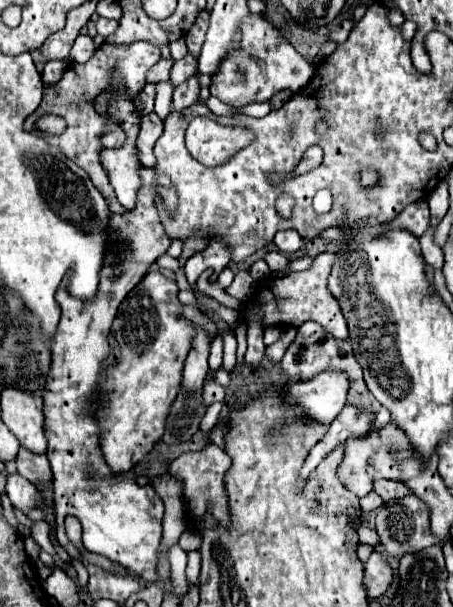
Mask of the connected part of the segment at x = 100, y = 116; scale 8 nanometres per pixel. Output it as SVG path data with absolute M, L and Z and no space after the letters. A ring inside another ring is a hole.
M134 41L130 45L104 43L86 63L72 63L64 71L64 75L58 83L44 85L44 99L42 99L40 107L36 109L36 113L24 121L24 129L34 133L32 125L44 113L56 113L56 115L64 117L68 123L68 129L58 137L48 137L48 143L58 147L70 161L74 161L78 167L82 167L90 175L96 189L100 189L100 193L104 195L106 201L114 201L116 193L110 185L108 171L102 167L102 161L100 161L100 151L104 149L100 137L102 137L104 127L120 125L110 115L108 107L110 107L112 99L118 99L118 97L134 99L144 89L146 75L158 61L160 61L160 49L156 45L150 45L144 41ZM112 79L120 79L120 81L112 83Z

